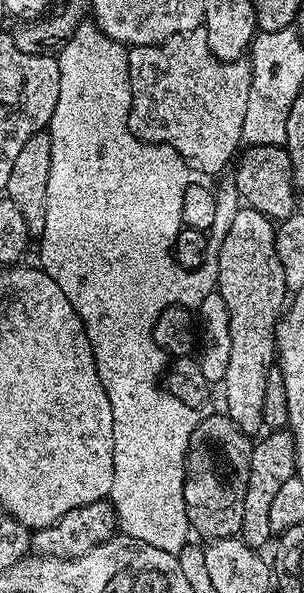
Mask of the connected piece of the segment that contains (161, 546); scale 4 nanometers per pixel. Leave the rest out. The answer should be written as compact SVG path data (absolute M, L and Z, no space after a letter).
M87 22L82 24L76 34L72 34L72 42L64 46L64 50L58 53L56 59L60 66L60 98L56 98L56 110L52 114L48 131L52 142L52 164L48 166L48 186L46 187L46 209L44 210L44 234L40 238L42 249L38 256L40 267L43 272L47 272L64 290L68 302L76 310L76 314L82 319L82 325L86 327L86 337L92 346L92 354L96 362L96 370L100 374L100 382L104 386L104 394L108 394L108 402L112 402L112 438L114 439L114 473L112 474L112 490L109 494L110 505L114 508L114 514L118 517L118 528L121 535L140 538L140 542L148 542L148 546L156 546L156 550L178 553L188 542L186 535L191 535L192 529L188 522L188 514L184 506L184 482L186 481L186 452L188 442L192 438L192 430L201 422L203 413L199 409L182 404L160 383L168 367L167 353L154 341L154 323L158 321L158 315L165 308L171 308L173 304L179 304L182 308L191 310L197 309L199 304L208 298L218 287L218 270L215 265L218 262L220 246L224 246L224 238L228 235L228 230L232 227L232 218L236 218L240 207L240 197L233 179L226 178L219 188L213 189L216 198L216 215L206 233L206 253L201 268L182 268L174 261L174 240L178 237L178 232L184 227L182 222L182 207L184 206L184 190L192 183L192 169L183 160L181 154L174 148L169 148L166 144L151 144L145 140L138 139L130 130L130 103L132 94L130 93L130 67L128 58L130 53L127 45L121 44L118 40L108 38L98 29L97 24Z

